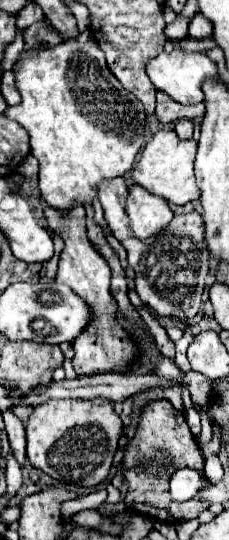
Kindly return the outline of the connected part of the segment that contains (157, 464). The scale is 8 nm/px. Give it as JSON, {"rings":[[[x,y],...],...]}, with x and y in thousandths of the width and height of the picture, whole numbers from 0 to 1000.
{"rings":[[[694,741],[642,748],[633,763],[616,767],[616,781],[598,793],[598,807],[572,815],[572,822],[546,833],[537,848],[537,881],[555,896],[555,915],[546,915],[546,937],[555,944],[616,948],[633,952],[633,937],[712,944],[738,963],[782,967],[782,963],[834,963],[860,959],[895,941],[913,941],[913,930],[878,930],[869,919],[817,926],[817,930],[755,930],[738,919],[738,885],[747,878],[790,867],[843,867],[878,874],[886,881],[886,844],[860,826],[852,807],[834,804],[817,778],[790,763],[773,763],[738,741]]]}

